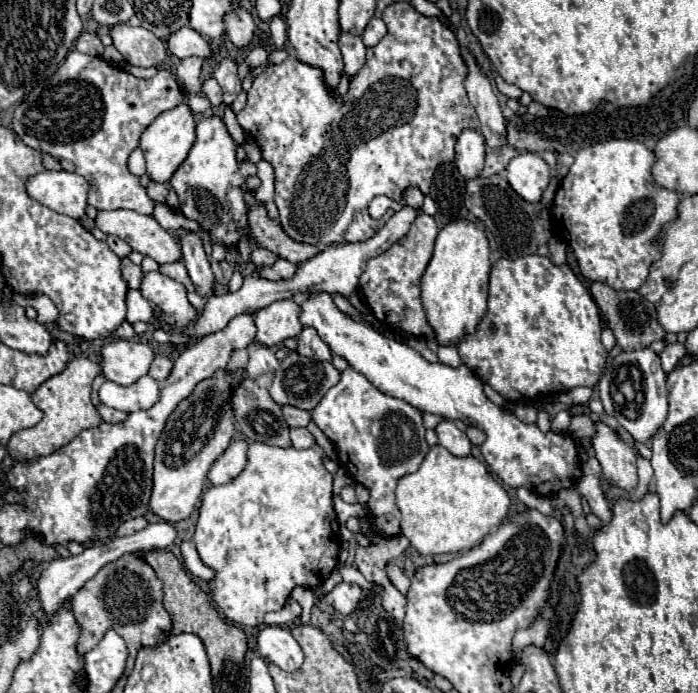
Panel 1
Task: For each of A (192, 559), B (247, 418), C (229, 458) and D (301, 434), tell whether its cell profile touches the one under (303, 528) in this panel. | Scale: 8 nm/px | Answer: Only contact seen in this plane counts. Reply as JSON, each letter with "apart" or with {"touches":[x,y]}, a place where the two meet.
{"A":{"touches":[203,561]},"B":{"touches":[270,444]},"C":{"touches":[238,474]},"D":{"touches":[302,448]}}

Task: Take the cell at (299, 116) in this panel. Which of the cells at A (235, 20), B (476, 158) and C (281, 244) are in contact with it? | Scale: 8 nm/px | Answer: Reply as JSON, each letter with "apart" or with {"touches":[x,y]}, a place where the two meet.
{"A":"apart","B":{"touches":[456,140]},"C":{"touches":[294,238]}}

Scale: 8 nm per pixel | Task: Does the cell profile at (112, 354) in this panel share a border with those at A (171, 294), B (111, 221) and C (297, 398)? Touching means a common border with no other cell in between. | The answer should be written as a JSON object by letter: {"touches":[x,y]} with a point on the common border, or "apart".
{"A":"apart","B":"apart","C":"apart"}

